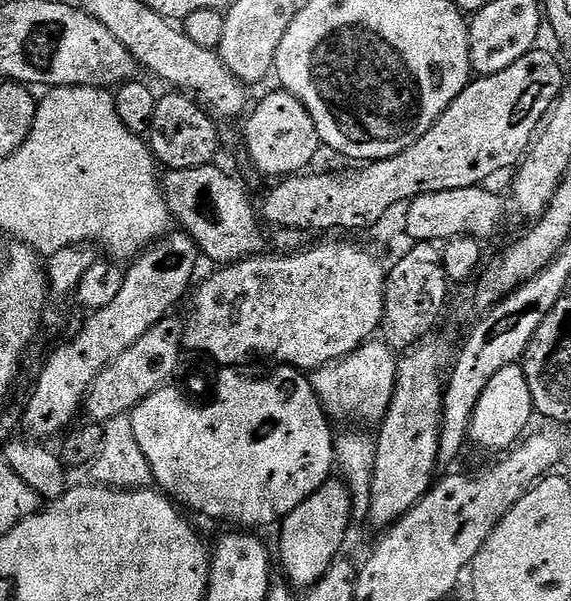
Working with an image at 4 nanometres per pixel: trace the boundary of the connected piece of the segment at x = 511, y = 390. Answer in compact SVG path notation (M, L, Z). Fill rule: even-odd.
M512 363L499 369L499 373L495 373L495 377L491 377L491 381L487 381L487 389L483 389L473 410L473 420L469 426L469 439L472 446L474 443L475 446L482 447L485 451L505 453L530 430L528 427L532 419L535 419L533 398L531 389L527 385L524 366Z

